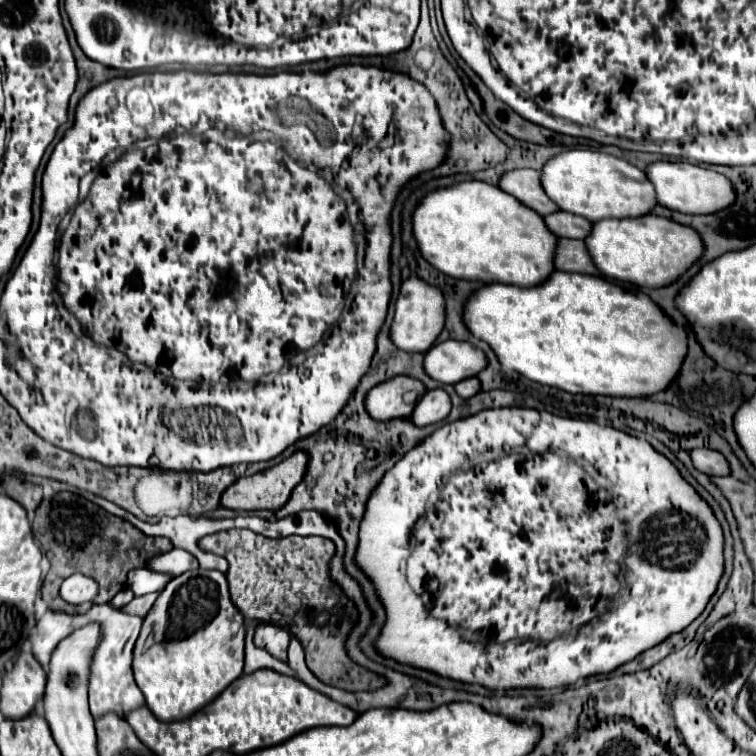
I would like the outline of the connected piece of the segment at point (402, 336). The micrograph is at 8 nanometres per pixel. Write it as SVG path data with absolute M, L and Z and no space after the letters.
M415 276L405 280L401 284L401 290L395 302L395 316L389 328L389 340L393 342L393 346L403 352L427 352L427 348L433 346L435 338L443 328L443 320L445 320L443 308L445 308L445 302L437 288L425 284L423 280L417 280Z

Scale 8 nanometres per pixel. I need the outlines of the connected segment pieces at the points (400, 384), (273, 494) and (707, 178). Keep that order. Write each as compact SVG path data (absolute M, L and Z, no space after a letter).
M397 376L371 388L365 396L365 410L377 422L389 422L395 418L409 418L415 402L407 402L407 394L415 392L417 398L425 394L425 386L419 380Z
M297 450L293 452L287 460L279 462L277 466L273 468L267 468L267 470L261 470L253 476L245 476L245 478L239 478L235 484L231 484L223 496L221 496L221 506L225 508L233 508L233 510L261 510L261 508L267 508L267 510L277 510L281 508L293 488L303 480L305 472L307 472L307 462L309 462L309 456L303 452L303 450Z
M659 160L645 168L647 180L655 186L657 202L669 210L685 212L685 214L705 214L705 212L717 212L717 208L727 208L729 200L733 200L733 186L725 176L699 168L689 162L667 162Z

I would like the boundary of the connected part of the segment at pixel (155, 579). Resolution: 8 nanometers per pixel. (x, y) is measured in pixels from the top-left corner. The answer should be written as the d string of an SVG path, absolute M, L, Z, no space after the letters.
M135 568L127 576L127 584L135 592L135 596L141 596L147 592L161 592L171 578L173 578L171 574L155 572L149 568Z

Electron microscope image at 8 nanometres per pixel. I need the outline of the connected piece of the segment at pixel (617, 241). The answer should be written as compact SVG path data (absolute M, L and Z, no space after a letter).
M653 214L639 218L605 218L593 222L591 232L585 238L585 246L595 268L605 278L643 288L661 288L671 284L701 256L701 238L697 232L693 232L693 228L685 228Z

